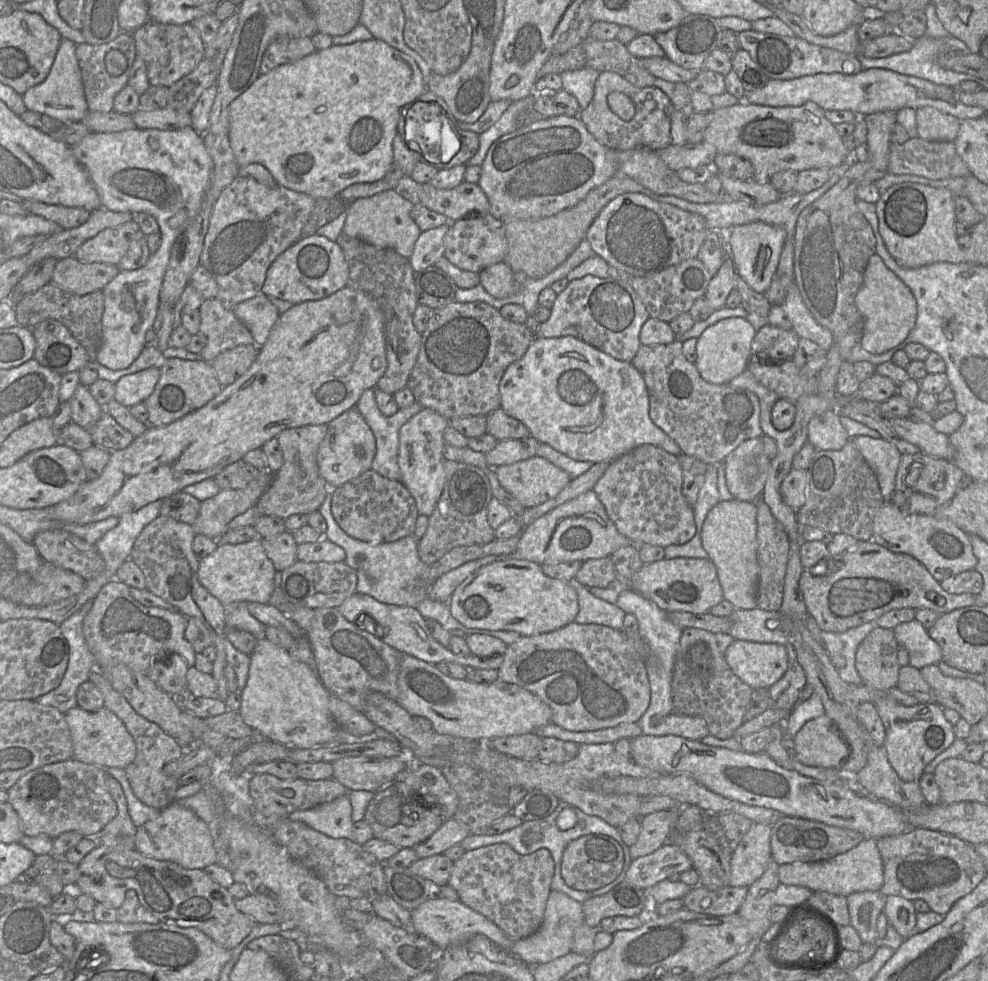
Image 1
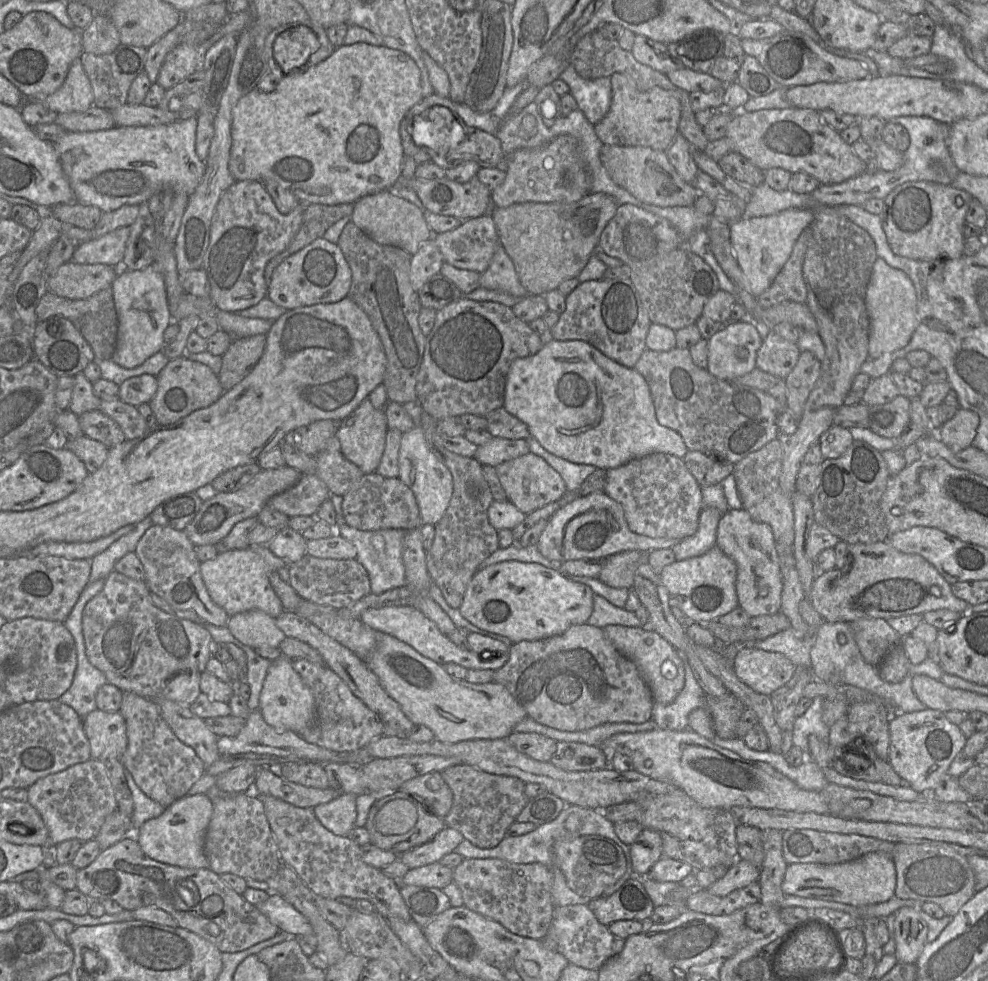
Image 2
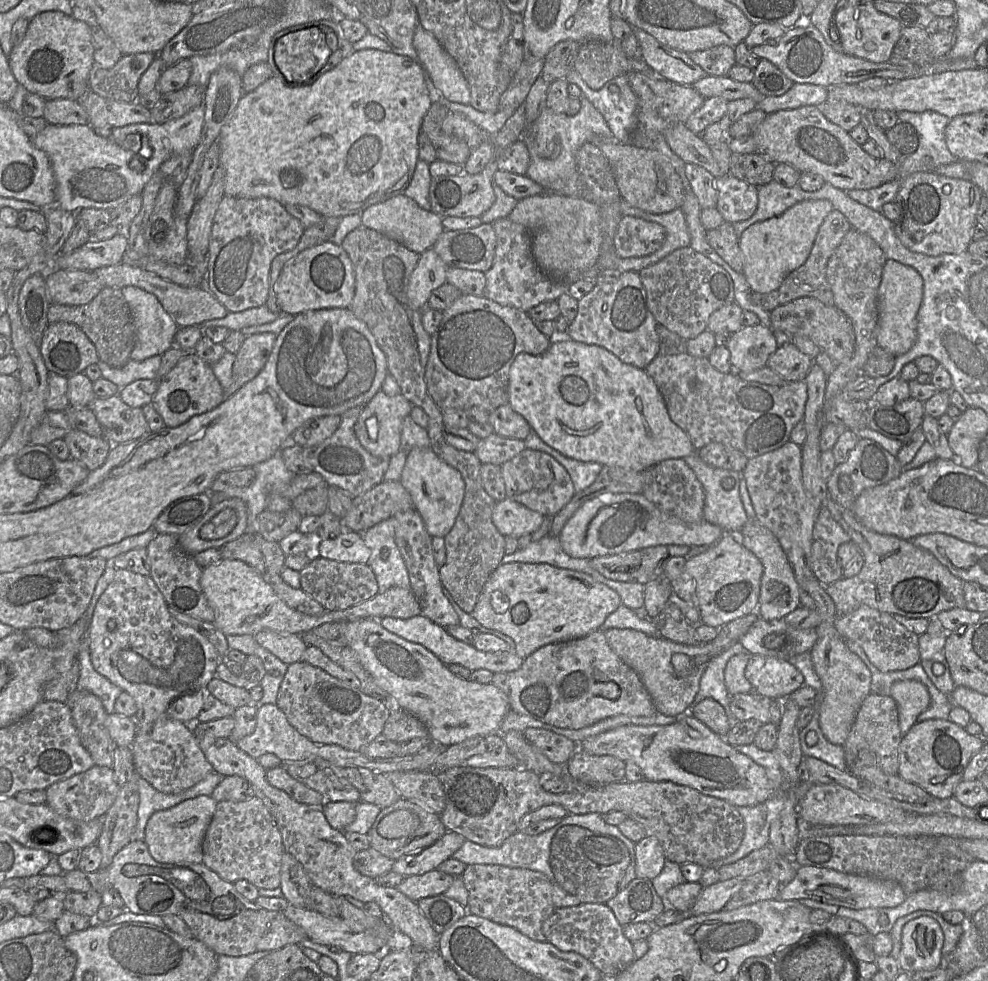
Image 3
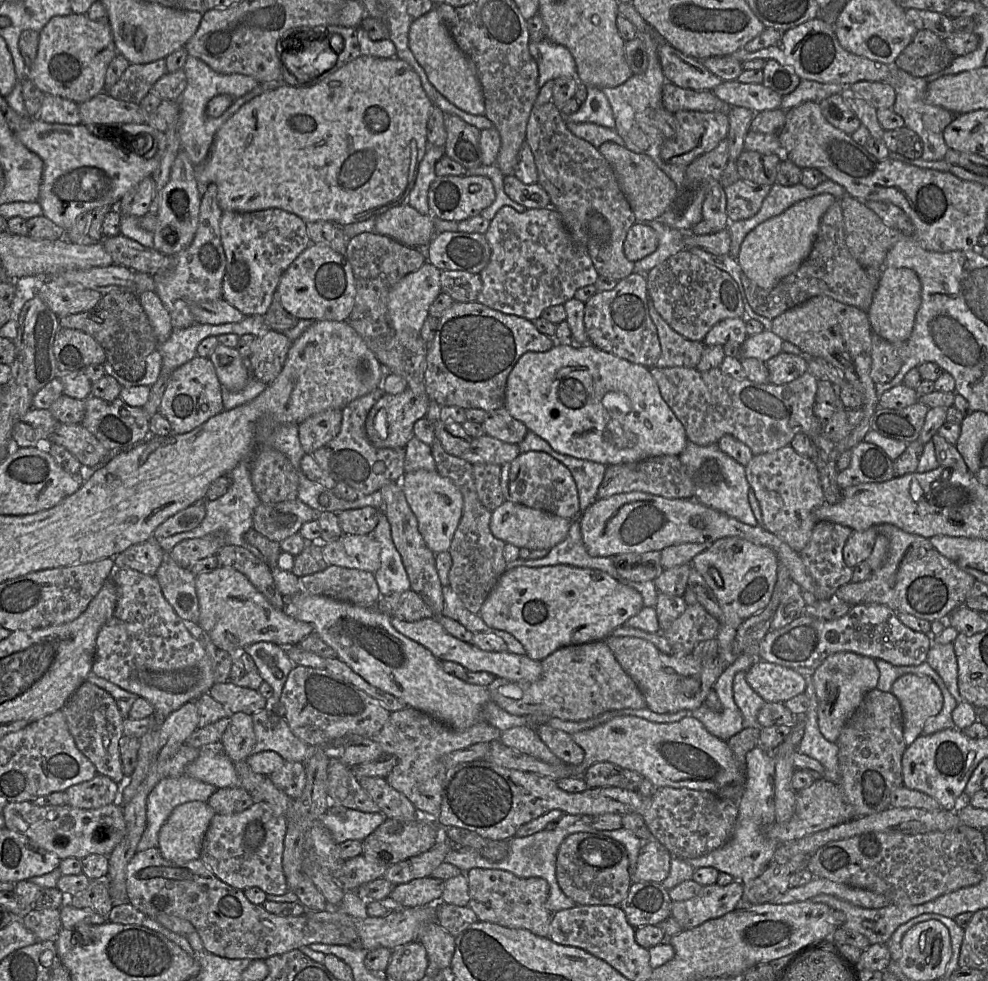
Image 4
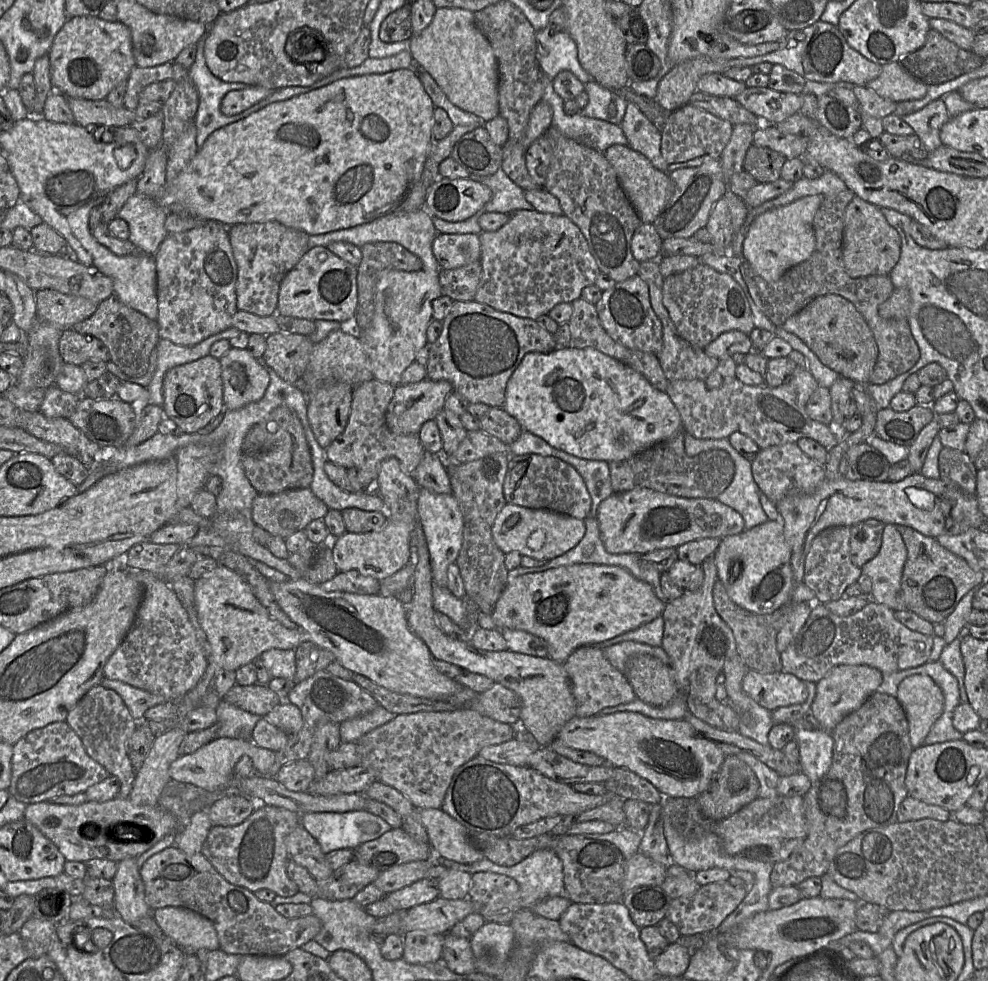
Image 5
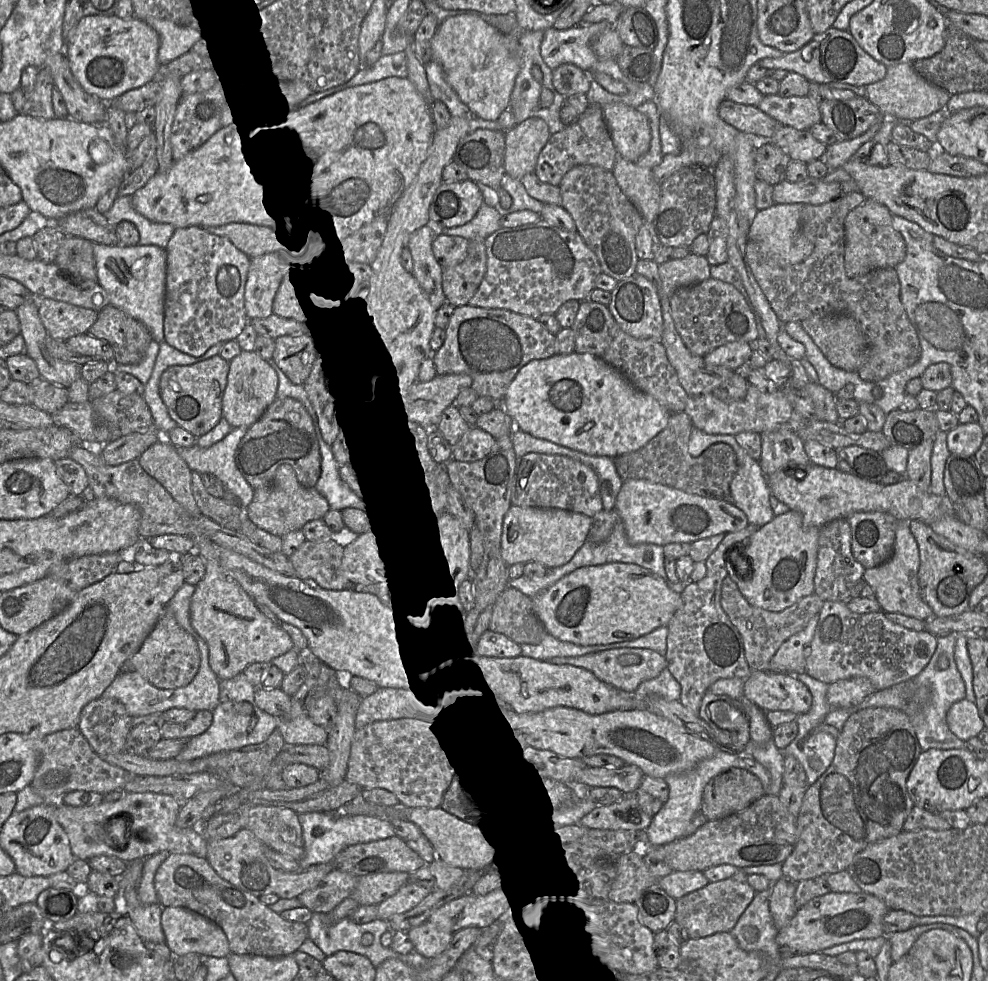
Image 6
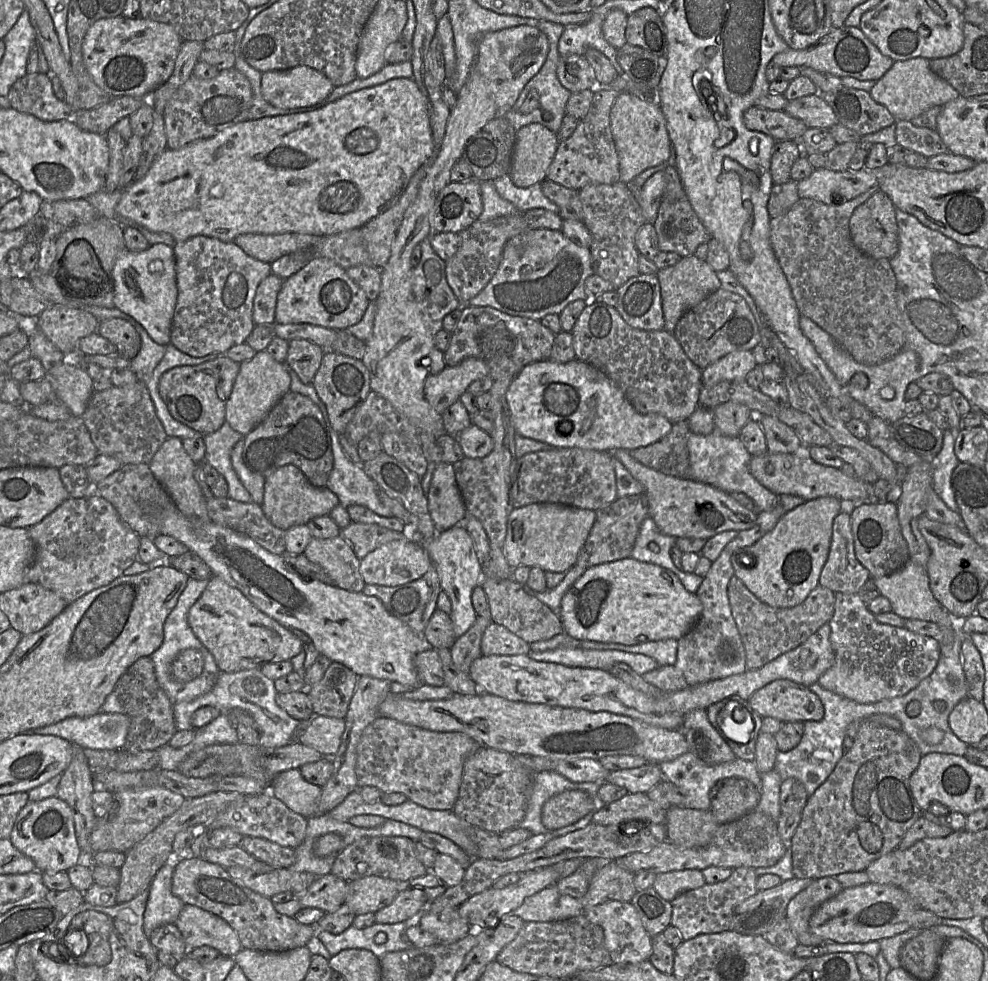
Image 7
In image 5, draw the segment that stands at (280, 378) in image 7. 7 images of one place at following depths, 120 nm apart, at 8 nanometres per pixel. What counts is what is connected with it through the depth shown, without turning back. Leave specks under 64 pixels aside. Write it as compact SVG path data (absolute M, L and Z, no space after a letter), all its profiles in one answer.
M231 348L220 359L226 410L237 410L264 396L270 375L247 349Z

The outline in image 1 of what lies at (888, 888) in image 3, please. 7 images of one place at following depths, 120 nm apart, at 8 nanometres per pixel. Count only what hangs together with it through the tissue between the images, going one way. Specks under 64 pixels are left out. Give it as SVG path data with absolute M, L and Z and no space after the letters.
M865 838L849 851L827 860L779 865L778 873L780 883L843 896L854 892L880 891L883 885L883 861L877 848L877 839L873 838Z

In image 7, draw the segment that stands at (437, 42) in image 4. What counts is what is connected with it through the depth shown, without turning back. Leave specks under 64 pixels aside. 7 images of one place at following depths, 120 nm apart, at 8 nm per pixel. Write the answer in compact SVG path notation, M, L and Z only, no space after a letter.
M533 25L505 28L485 33L479 38L474 69L486 80L498 111L512 108L523 87L544 65L548 52L547 36Z

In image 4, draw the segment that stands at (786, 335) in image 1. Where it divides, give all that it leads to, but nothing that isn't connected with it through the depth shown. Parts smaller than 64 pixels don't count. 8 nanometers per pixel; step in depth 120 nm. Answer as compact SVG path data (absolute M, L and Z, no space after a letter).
M780 352L766 362L769 383L781 385L789 383L807 372L807 360L801 355Z

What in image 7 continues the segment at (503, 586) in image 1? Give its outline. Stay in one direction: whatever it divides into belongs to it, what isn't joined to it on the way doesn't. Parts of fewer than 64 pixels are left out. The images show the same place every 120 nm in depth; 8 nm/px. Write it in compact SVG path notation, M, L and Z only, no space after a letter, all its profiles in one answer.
M631 557L590 567L569 588L561 600L559 618L569 636L578 640L636 645L665 639L680 639L697 622L702 604L696 594L688 592L678 577L654 563Z

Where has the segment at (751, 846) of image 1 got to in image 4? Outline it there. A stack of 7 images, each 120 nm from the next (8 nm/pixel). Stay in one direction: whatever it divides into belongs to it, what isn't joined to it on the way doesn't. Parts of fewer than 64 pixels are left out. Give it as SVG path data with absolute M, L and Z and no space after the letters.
M738 881L725 886L706 885L695 897L673 902L671 916L683 929L692 929L735 910L743 894L744 885Z

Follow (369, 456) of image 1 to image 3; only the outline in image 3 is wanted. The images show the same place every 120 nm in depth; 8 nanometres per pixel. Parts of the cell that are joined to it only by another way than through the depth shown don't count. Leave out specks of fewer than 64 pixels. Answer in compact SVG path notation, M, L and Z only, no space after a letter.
M378 391L363 407L354 426L360 444L371 455L390 458L401 449L401 428L403 420L410 415L412 405L402 394L388 396Z

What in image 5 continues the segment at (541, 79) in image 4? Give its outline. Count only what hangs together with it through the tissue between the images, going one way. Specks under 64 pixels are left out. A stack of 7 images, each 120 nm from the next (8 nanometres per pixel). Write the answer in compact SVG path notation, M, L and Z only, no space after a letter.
M540 30L536 32L535 42L539 68L550 80L564 70L572 72L583 84L593 80L582 68L577 45L568 32L550 33Z

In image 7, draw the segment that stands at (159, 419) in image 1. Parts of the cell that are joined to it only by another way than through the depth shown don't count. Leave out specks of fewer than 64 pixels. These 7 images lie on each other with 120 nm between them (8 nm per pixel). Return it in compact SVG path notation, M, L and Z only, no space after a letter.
M226 355L198 365L177 366L161 376L159 393L173 418L205 436L216 432L225 423L226 403L239 369L240 363Z

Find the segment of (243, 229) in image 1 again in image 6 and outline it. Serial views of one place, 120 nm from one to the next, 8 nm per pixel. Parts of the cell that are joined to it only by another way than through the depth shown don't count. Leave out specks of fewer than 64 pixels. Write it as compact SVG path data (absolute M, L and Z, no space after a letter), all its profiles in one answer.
M279 254L251 258L244 293L248 320L273 314L274 298L291 271Z

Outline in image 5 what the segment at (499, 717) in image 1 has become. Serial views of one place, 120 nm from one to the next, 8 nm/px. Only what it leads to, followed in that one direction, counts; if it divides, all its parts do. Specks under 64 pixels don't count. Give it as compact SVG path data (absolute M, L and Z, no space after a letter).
M305 578L269 581L269 587L278 605L306 637L332 652L346 669L388 690L431 700L447 700L461 686L435 668L428 646L408 626L407 606L397 597L329 592Z

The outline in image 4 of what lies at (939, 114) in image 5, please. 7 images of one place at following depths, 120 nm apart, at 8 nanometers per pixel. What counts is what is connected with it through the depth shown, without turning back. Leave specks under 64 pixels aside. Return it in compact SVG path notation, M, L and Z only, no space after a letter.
M894 65L893 67L893 73L891 70L891 78L889 81L880 81L880 82L889 82L892 83L895 92L896 92L896 101L893 105L892 110L899 114L903 119L906 127L913 130L917 135L921 138L923 142L923 154L921 159L927 160L927 161L936 161L936 160L943 160L947 151L949 150L949 147L947 146L945 140L944 140L944 130L946 127L953 121L954 114L952 114L947 109L931 105L925 102L925 93L928 85L928 79L926 77L916 77L908 72L898 68Z

